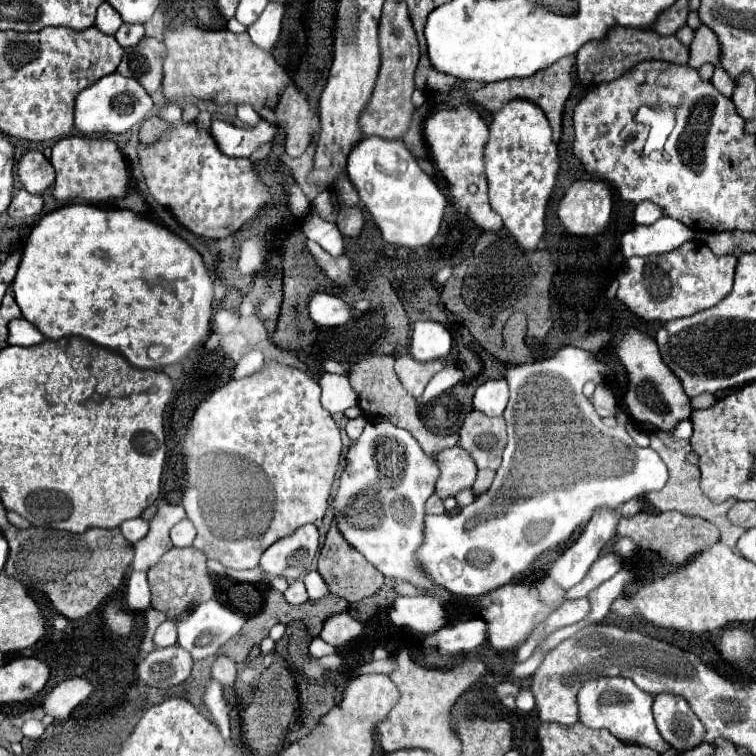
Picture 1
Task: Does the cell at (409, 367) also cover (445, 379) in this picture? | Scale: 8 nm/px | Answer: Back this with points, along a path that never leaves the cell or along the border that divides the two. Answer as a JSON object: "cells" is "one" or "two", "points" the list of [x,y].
{"cells":"two","points":[[420,401],[426,385],[434,378],[438,371],[445,367],[445,364]]}

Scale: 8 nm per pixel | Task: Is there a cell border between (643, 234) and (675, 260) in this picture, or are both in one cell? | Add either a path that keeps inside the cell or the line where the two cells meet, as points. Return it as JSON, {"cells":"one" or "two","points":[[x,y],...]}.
{"cells":"two","points":[[624,260],[635,256],[647,258],[649,256],[669,253],[674,249],[678,249],[680,245],[699,238]]}

